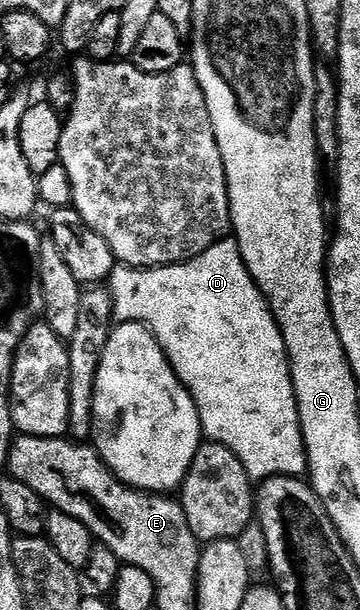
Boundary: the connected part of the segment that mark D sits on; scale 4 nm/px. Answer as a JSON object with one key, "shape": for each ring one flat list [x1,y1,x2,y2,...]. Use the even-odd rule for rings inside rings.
{"shape":[[226,237,214,245,211,251,205,251,199,257,189,259,185,263,173,263,170,267,150,267,138,269,124,265,114,266,111,276,111,290,113,293,113,314,118,320,127,323,144,323,152,331,159,345,165,350,165,355,173,367,173,372,180,377,181,384,193,394,193,400,197,406,197,412,201,418,201,434,210,443,222,443,229,448,234,456,245,467,250,480,264,481,273,479,277,475,292,475,301,477,306,474,309,458,305,456,305,442,301,432,301,418,297,408,297,398,293,388,293,380,289,373,289,354,283,341,283,333,277,327,277,321,273,318,273,312,269,310,265,296,262,295,257,284,251,281,249,270,245,268,245,262,241,256,241,250,236,238]]}

